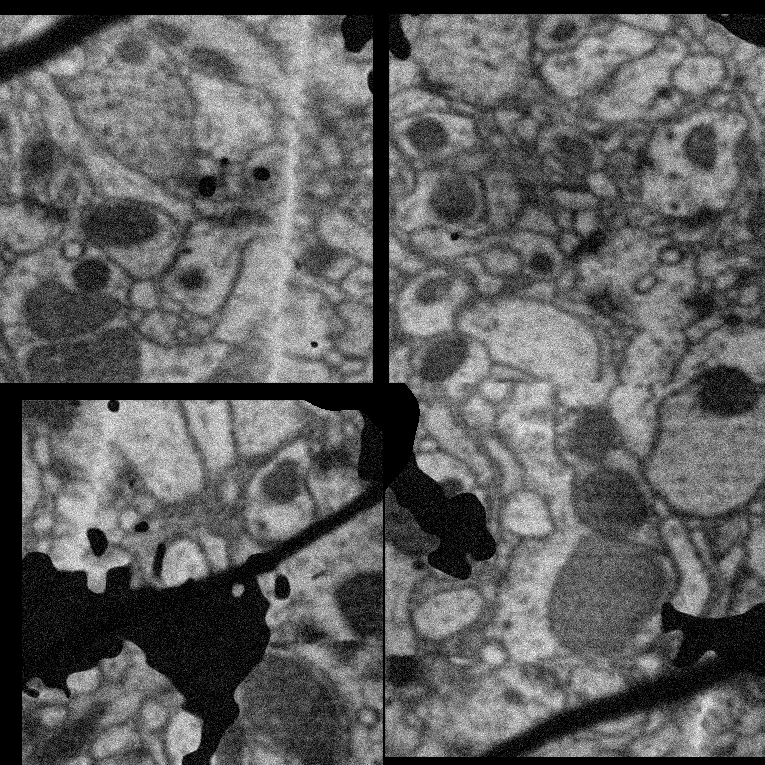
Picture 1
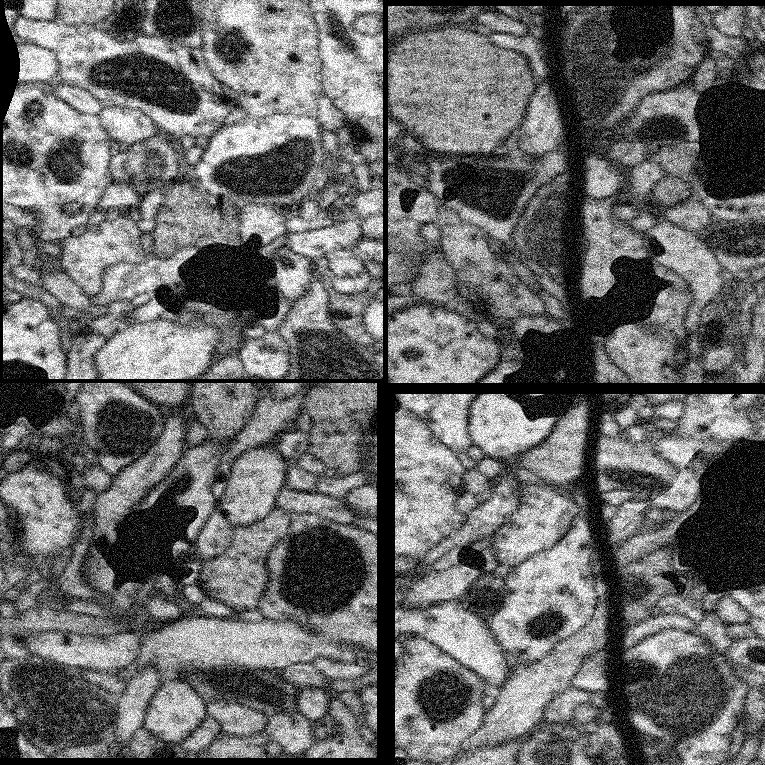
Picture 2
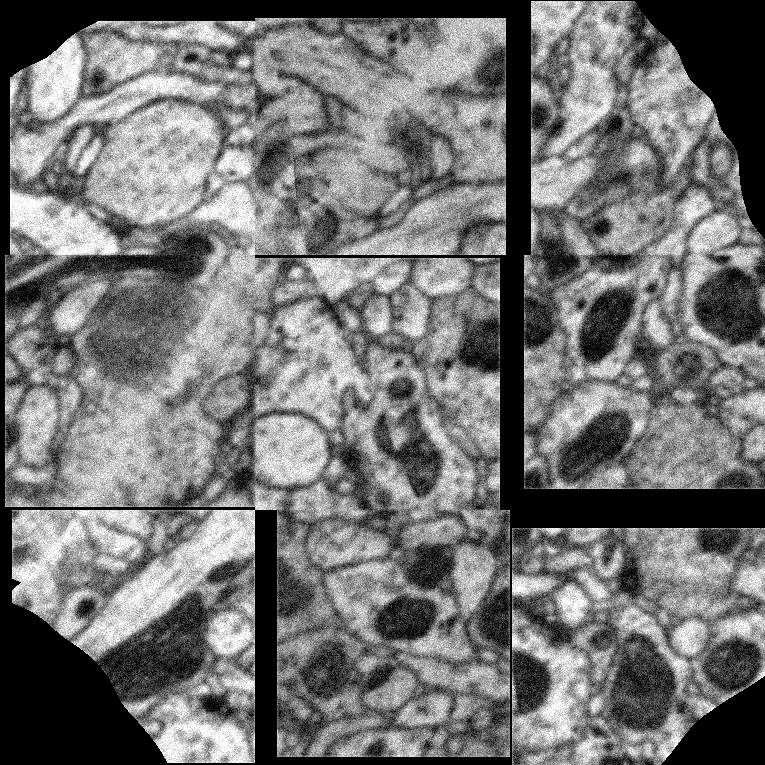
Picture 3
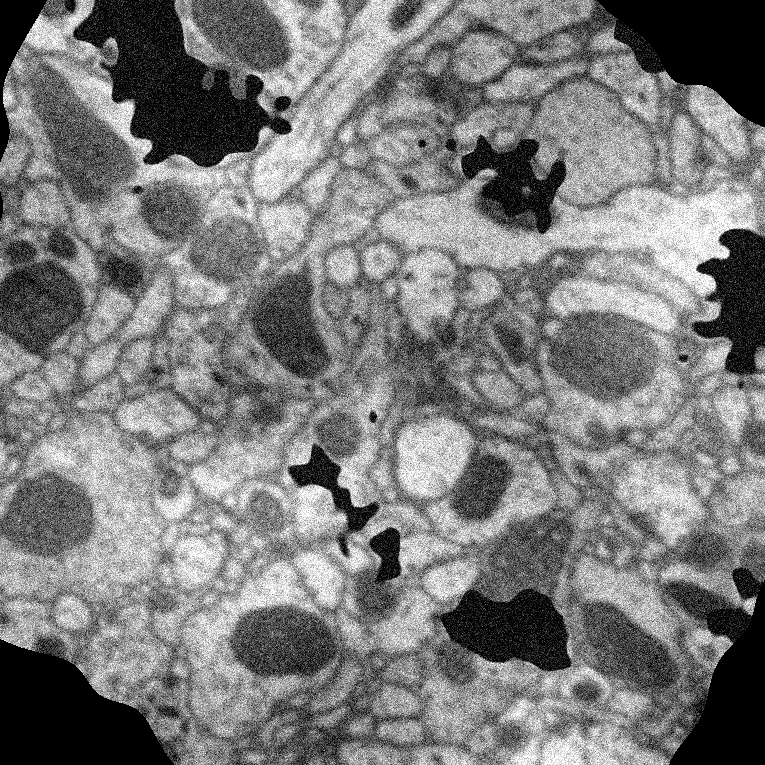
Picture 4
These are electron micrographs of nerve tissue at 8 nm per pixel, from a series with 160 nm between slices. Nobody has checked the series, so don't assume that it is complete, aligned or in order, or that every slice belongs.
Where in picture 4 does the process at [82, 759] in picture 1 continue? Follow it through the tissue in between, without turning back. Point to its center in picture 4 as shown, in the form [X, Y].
[343, 266]

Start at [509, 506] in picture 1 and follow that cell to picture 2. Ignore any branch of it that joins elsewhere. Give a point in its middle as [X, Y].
[600, 178]

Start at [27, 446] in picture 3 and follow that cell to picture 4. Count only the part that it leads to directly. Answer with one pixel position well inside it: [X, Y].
[733, 410]

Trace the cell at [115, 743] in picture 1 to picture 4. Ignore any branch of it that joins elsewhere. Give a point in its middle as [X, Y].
[286, 224]

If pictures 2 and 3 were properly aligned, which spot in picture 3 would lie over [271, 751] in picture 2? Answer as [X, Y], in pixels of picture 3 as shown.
[439, 334]

